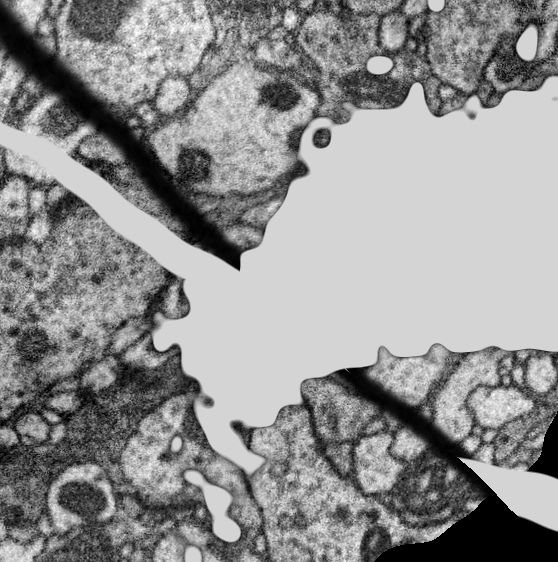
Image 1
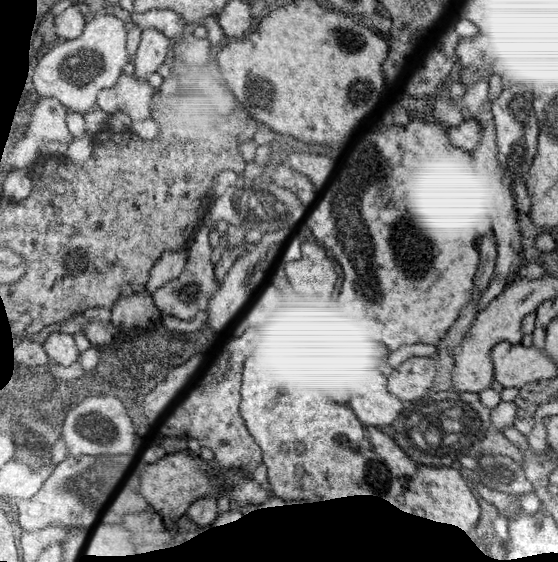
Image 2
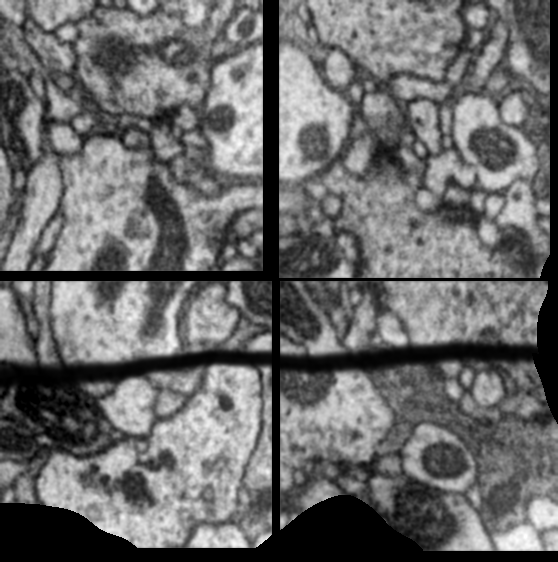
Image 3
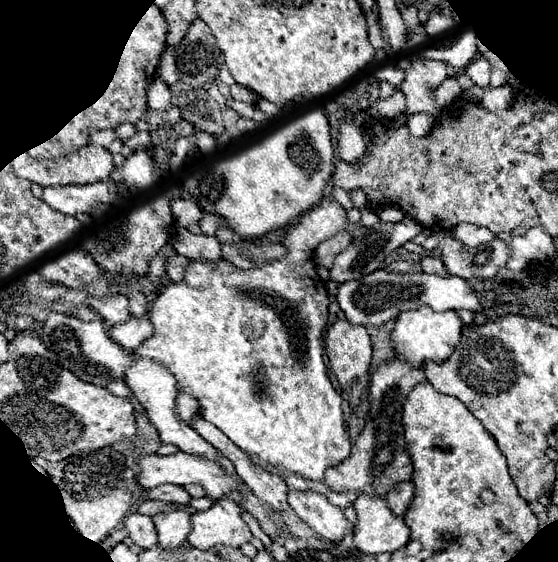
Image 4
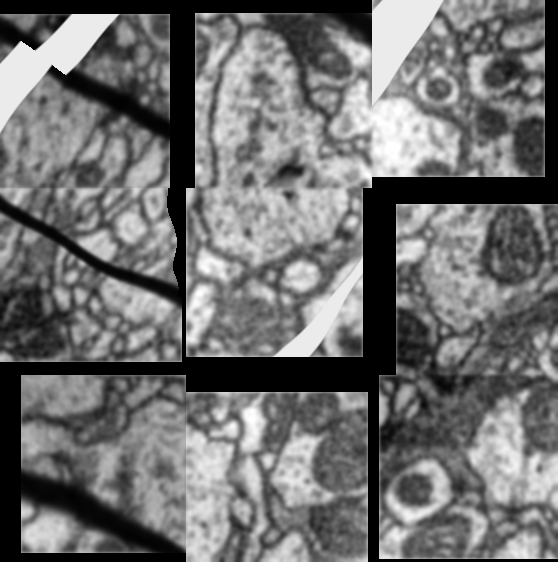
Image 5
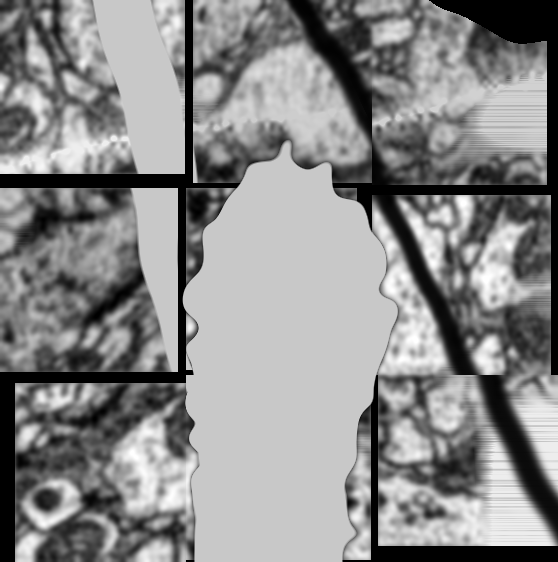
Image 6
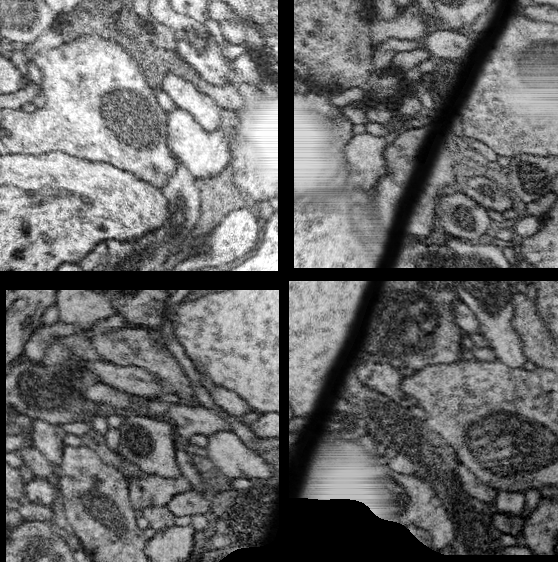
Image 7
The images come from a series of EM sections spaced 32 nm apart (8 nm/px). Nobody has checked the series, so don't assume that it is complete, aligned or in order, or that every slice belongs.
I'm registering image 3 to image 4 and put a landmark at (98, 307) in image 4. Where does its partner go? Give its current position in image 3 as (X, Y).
(53, 94)

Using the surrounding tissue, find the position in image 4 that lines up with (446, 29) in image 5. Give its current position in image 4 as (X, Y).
(151, 106)

